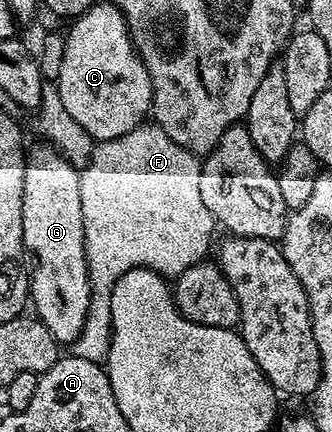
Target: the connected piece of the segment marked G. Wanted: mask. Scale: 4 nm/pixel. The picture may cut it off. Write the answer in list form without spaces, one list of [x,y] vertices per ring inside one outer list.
[[[41,145],[27,151],[22,180],[22,240],[27,257],[36,261],[30,274],[30,306],[56,342],[71,344],[80,334],[93,296],[82,228],[80,170],[52,145]]]

